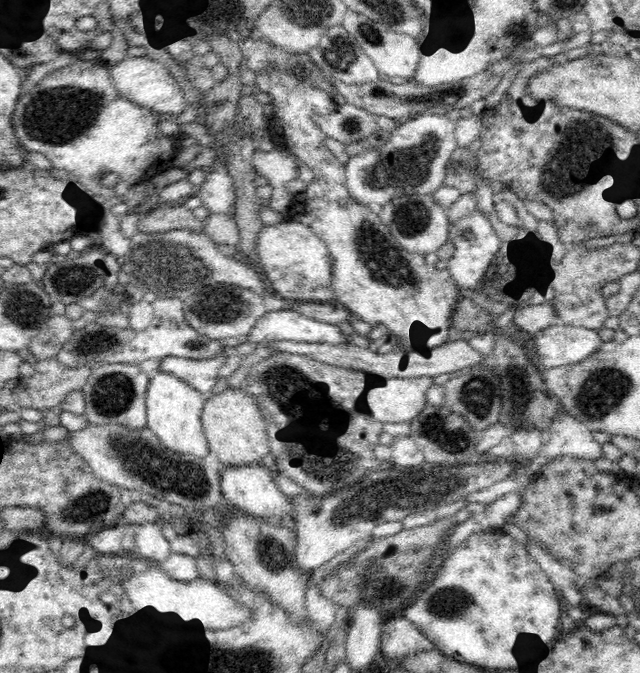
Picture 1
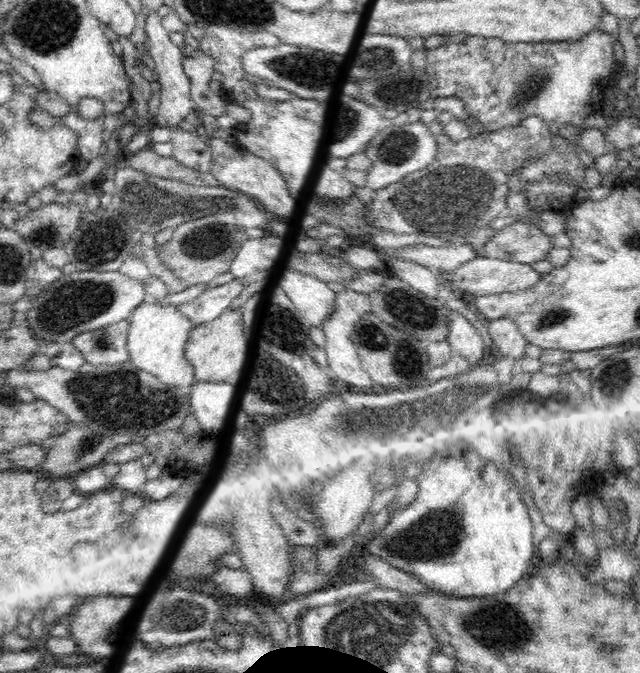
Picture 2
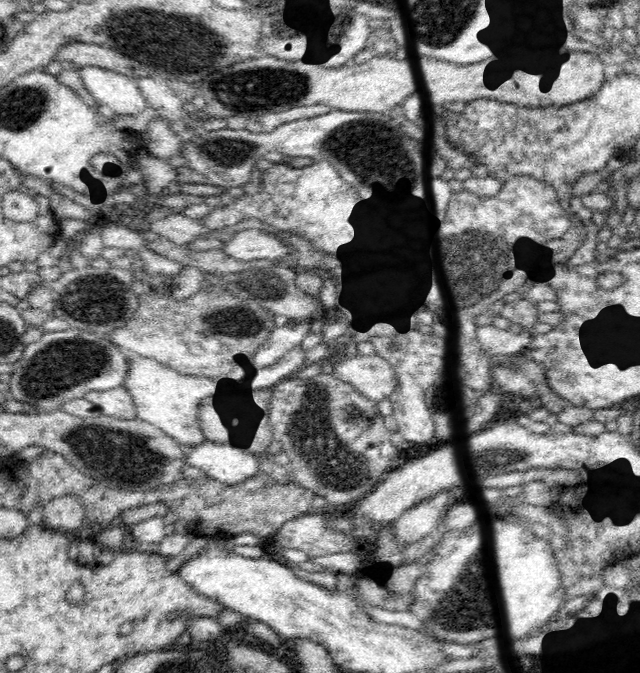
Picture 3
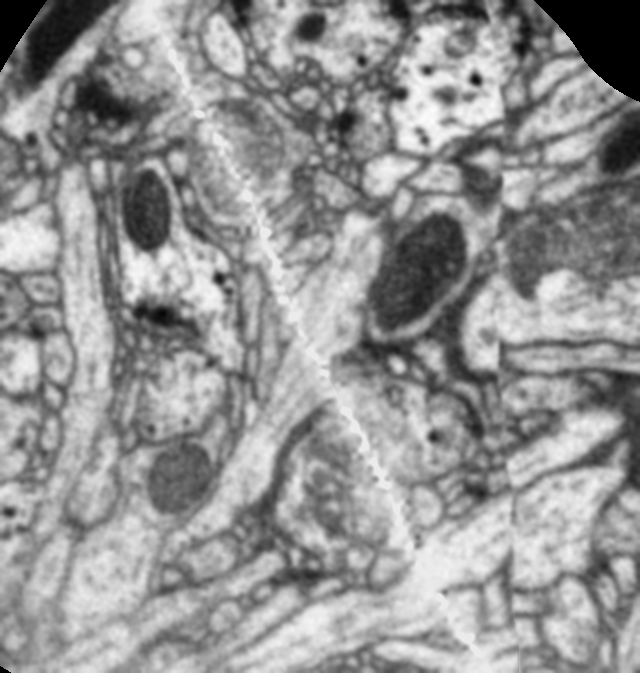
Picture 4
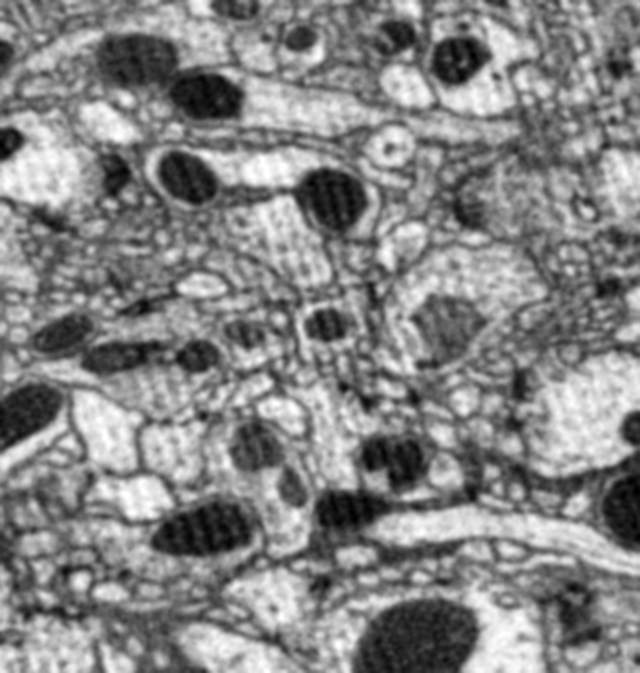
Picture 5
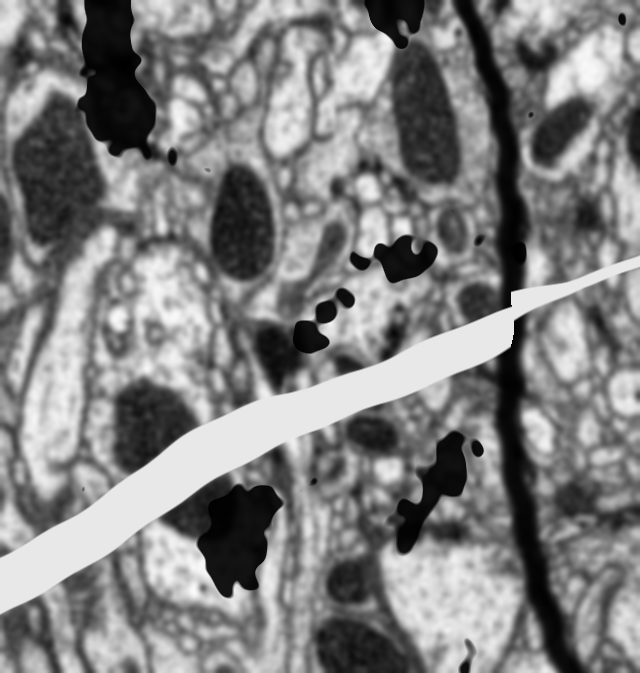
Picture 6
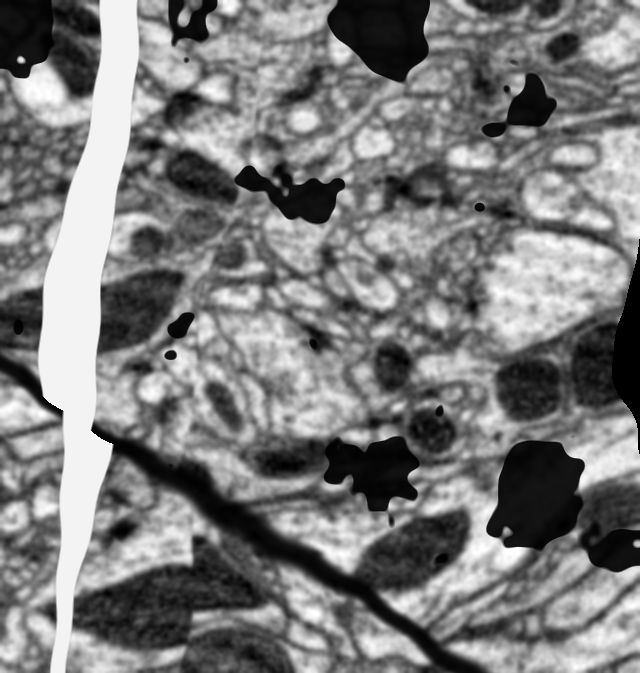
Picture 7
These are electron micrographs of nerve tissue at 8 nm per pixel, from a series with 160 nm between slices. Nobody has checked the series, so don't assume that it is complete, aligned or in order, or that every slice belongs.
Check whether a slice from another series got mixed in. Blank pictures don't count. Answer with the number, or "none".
4

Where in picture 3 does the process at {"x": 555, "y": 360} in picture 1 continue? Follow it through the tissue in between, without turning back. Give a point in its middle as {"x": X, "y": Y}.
{"x": 496, "y": 342}

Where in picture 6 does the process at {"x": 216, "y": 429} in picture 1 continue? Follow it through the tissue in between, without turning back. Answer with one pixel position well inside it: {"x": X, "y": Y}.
{"x": 324, "y": 168}

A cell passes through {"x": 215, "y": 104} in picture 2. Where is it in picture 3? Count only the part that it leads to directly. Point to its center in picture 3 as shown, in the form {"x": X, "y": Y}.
{"x": 369, "y": 149}

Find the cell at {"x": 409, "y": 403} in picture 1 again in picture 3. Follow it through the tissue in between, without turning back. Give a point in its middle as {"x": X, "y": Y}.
{"x": 373, "y": 376}

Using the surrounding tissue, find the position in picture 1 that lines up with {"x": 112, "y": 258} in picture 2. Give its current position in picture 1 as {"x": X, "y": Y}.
{"x": 123, "y": 307}

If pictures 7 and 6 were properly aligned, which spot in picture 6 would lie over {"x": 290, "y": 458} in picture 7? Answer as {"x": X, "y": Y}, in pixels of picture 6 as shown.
{"x": 277, "y": 344}

